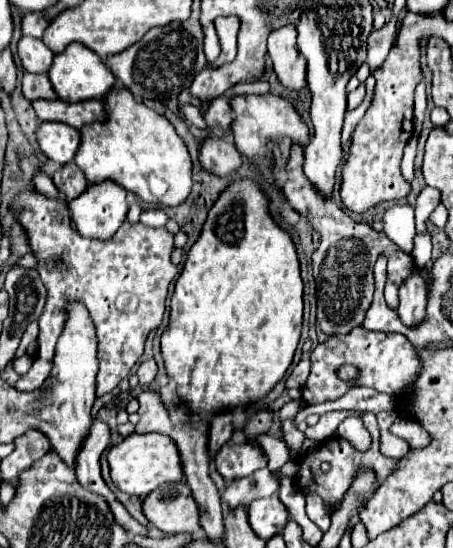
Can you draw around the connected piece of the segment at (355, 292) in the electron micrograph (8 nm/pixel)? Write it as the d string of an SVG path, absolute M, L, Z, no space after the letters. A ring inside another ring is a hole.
M292 144L290 160L288 160L288 180L284 184L284 194L288 202L308 218L312 228L322 234L320 246L312 256L314 280L318 286L318 324L324 334L346 334L356 326L362 326L362 318L372 302L374 294L374 278L372 268L378 254L386 254L388 258L388 284L386 284L386 302L390 308L398 306L398 286L406 274L410 274L412 256L402 252L384 232L374 232L368 224L352 222L348 214L336 208L334 200L318 194L318 190L308 182L302 172L304 164L304 146Z

